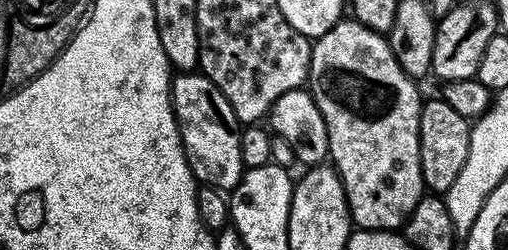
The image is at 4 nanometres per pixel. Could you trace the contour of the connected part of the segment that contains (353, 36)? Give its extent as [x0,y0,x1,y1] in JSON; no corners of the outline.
[307,19,426,230]

